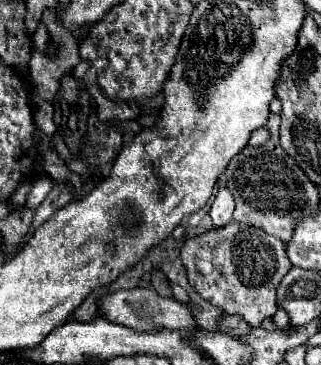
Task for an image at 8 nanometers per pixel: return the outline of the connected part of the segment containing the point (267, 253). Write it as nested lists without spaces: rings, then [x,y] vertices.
[[[239,222],[213,228],[195,238],[187,238],[181,248],[181,260],[189,284],[213,306],[227,314],[239,314],[251,326],[259,326],[277,312],[277,286],[291,270],[285,244],[263,230]]]

